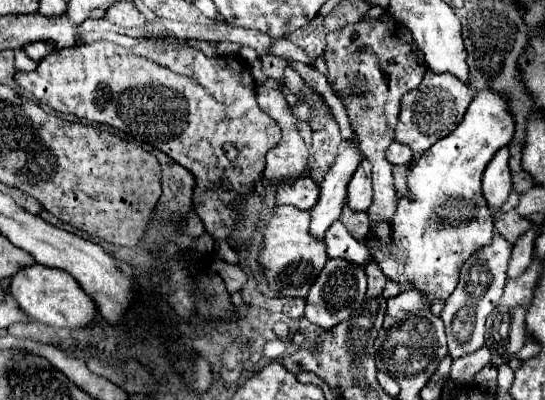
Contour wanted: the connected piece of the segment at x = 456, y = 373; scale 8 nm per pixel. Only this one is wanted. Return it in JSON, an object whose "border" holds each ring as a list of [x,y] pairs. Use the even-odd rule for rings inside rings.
{"border":[[[485,345],[474,353],[453,360],[451,379],[462,384],[471,384],[474,376],[490,362],[490,359],[491,352]]]}

